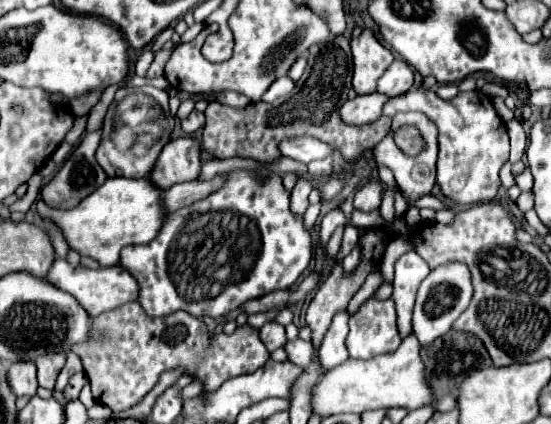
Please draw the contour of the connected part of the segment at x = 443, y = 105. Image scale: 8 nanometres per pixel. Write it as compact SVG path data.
M409 90L391 98L385 106L385 116L395 116L399 110L417 110L433 118L439 128L439 160L437 184L443 196L457 206L471 206L495 200L501 180L499 170L509 160L509 136L505 122L495 112L491 98L483 92L459 92L453 100L441 100L433 90Z

